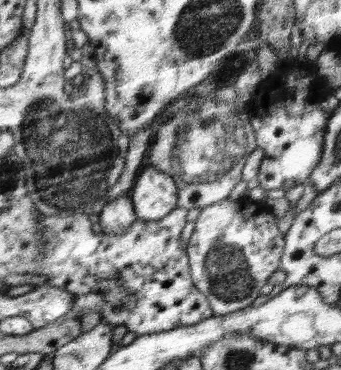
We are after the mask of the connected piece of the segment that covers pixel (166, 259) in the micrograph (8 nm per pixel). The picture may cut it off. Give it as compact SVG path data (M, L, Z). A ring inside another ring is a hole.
M179 207L177 210L174 210L173 213L169 214L167 218L163 218L163 220L155 221L155 220L143 220L138 219L135 222L134 226L131 226L125 234L115 234L115 236L111 236L111 234L107 234L99 227L97 228L95 225L91 224L91 218L89 214L86 214L82 210L78 210L75 213L71 214L55 214L49 215L45 212L41 211L41 227L43 227L43 239L49 239L49 244L47 244L47 250L45 250L45 260L41 263L44 266L44 270L42 272L38 272L36 276L45 275L48 277L47 285L51 287L59 287L68 292L73 292L77 296L77 301L74 307L74 310L69 314L72 318L80 318L83 316L83 311L89 311L89 309L97 309L102 317L103 322L109 322L111 325L117 326L125 326L129 329L129 332L135 333L137 337L146 336L147 334L155 334L161 332L168 332L169 330L175 330L177 328L181 328L184 326L193 326L212 318L213 312L211 311L211 304L209 298L195 285L194 279L192 278L192 267L190 254L188 250L182 248L181 242L181 234L183 234L183 230L185 230L185 226L187 226L187 216L189 216L188 208Z

